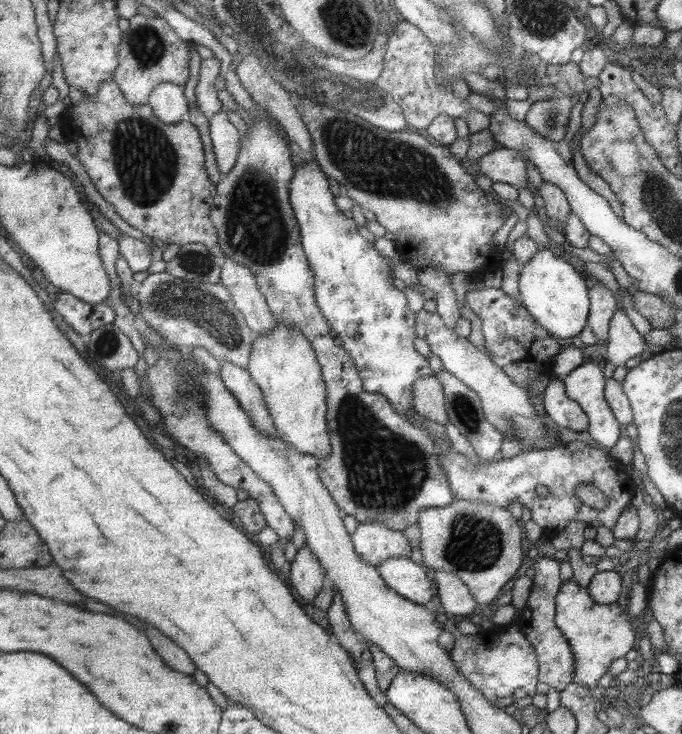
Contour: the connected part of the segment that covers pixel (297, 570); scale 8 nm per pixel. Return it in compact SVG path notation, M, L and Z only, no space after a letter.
M304 543L296 550L288 566L289 582L303 600L313 604L316 594L323 588L325 576L325 569Z

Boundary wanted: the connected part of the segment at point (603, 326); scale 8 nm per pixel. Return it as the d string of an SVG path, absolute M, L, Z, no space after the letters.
M592 280L589 289L589 314L587 315L587 328L598 340L608 338L608 324L613 313L619 310L618 294L607 289L600 282Z

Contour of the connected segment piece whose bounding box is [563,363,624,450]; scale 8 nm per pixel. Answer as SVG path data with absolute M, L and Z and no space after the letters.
M592 363L579 365L569 374L563 376L566 395L578 403L584 414L588 415L588 429L586 431L595 442L598 442L607 450L616 444L620 437L619 432L624 431L623 428L619 428L617 420L613 418L612 410L608 407L606 400L603 400L603 384L605 384L605 381L601 376L601 370Z

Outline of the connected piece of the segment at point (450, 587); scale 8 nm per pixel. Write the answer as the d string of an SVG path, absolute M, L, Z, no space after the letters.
M442 570L431 572L431 576L437 583L437 596L439 596L442 610L453 616L472 615L471 612L477 605L468 587L461 582L461 579Z

